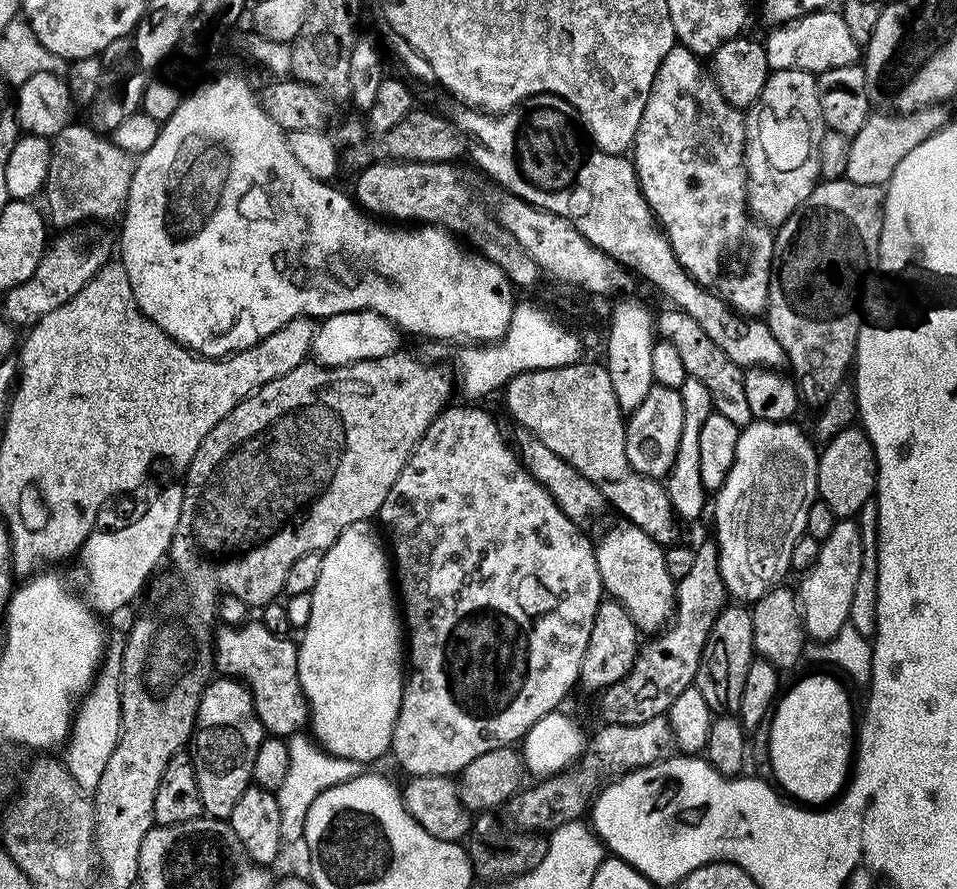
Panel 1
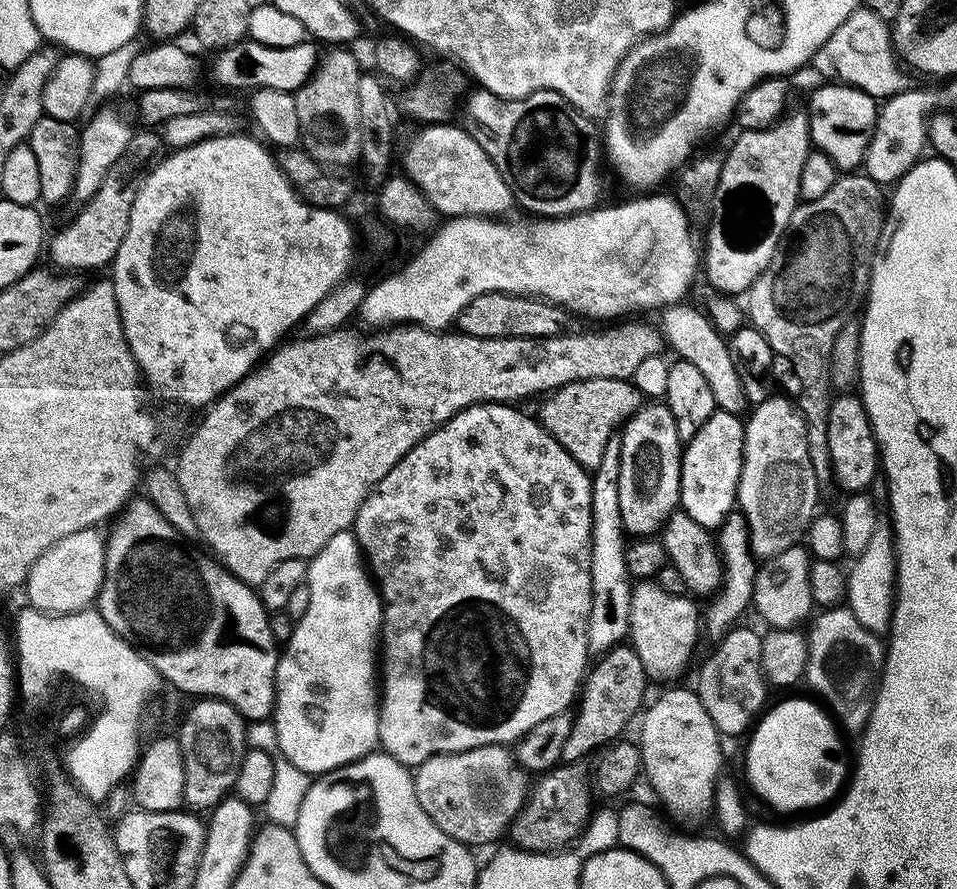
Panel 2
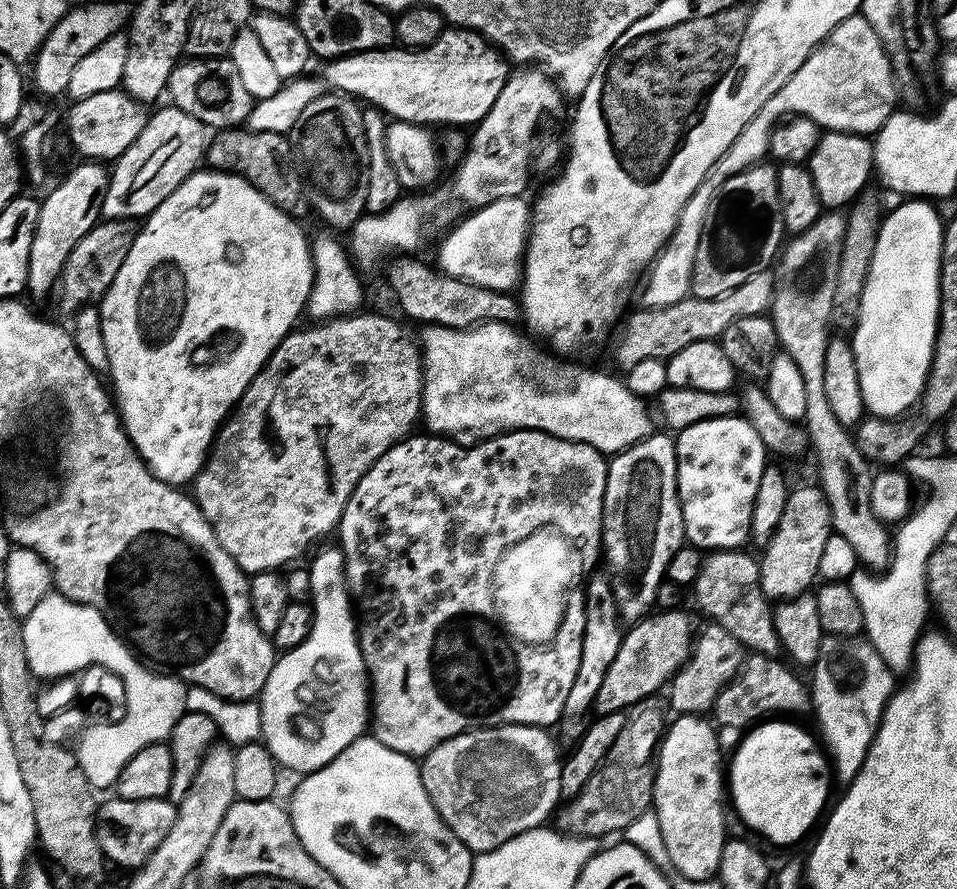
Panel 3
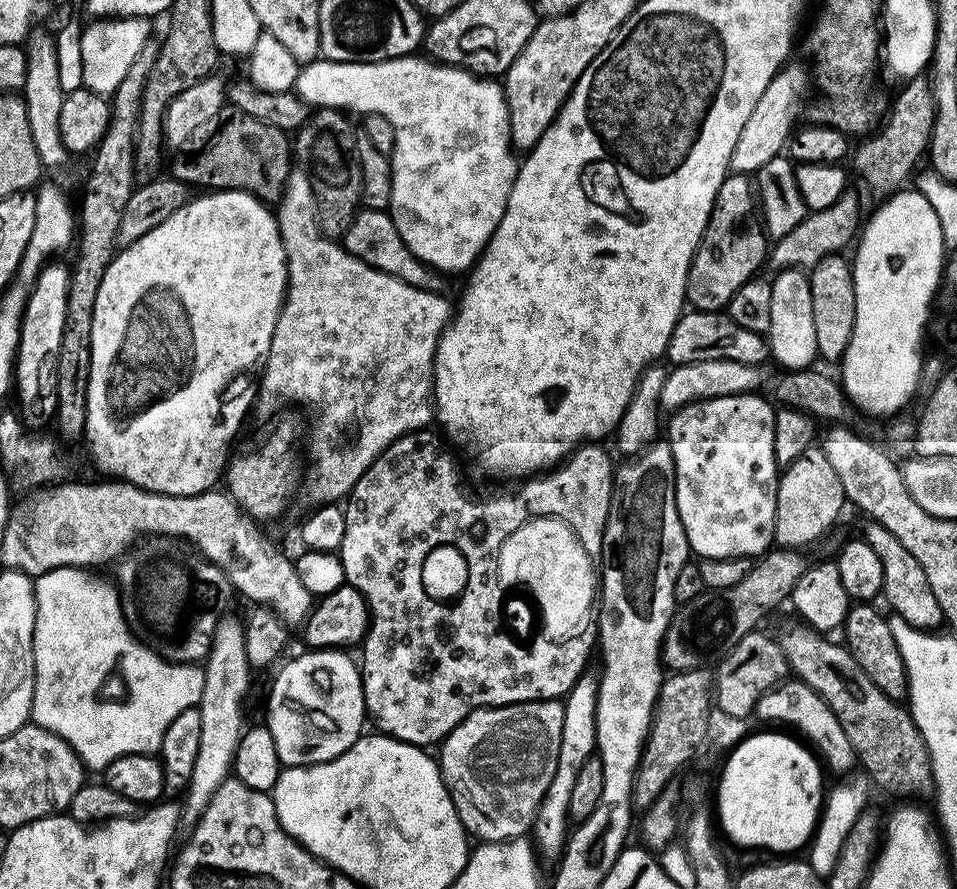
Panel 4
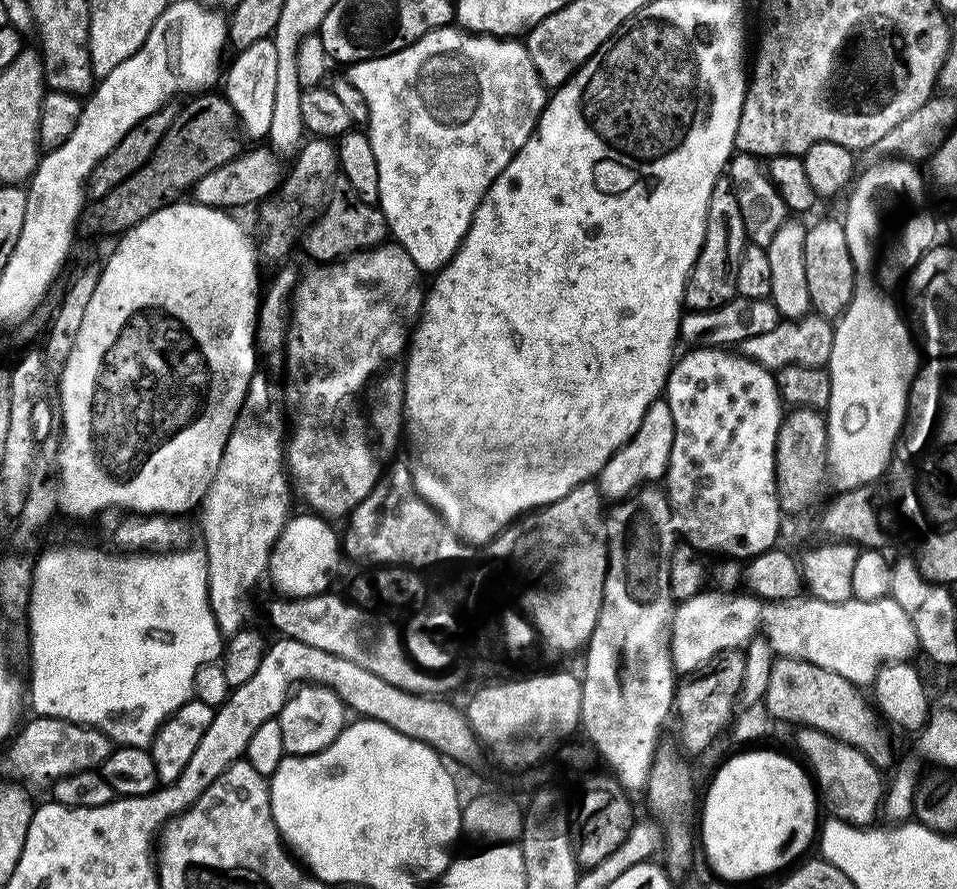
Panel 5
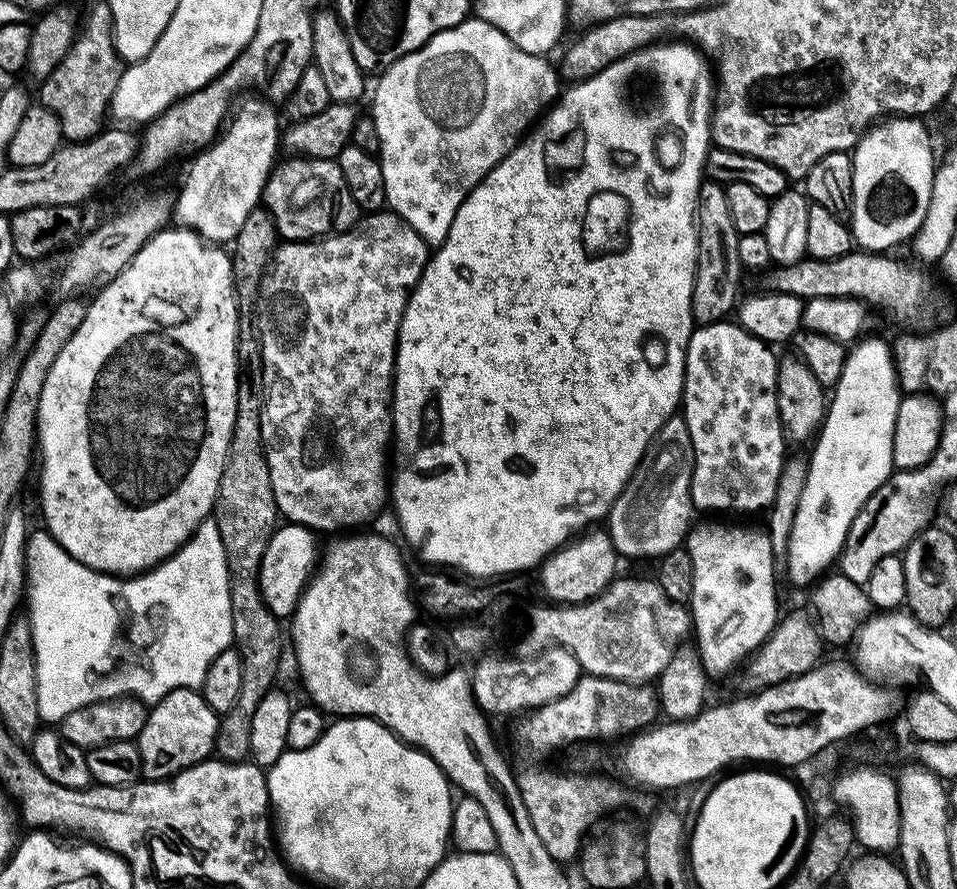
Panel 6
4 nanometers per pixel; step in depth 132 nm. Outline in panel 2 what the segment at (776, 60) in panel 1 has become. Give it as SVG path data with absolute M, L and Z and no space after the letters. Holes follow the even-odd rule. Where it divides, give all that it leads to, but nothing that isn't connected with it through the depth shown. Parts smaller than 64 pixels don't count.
M865 6L855 8L850 18L846 18L846 22L842 22L842 26L838 26L838 30L830 34L830 38L812 57L810 64L824 78L835 78L839 83L853 84L855 88L866 90L866 94L877 98L898 95L910 88L909 73L898 63L892 47L889 21Z

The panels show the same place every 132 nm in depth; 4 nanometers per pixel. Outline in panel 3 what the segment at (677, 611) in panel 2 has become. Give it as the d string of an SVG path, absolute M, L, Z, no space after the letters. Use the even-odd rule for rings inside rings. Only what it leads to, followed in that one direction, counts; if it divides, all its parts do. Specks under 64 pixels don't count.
M708 622L704 629L699 629L692 645L692 655L688 657L676 675L670 681L672 704L680 714L704 714L715 705L718 694L740 671L746 659L745 653L738 647L734 634L720 624Z

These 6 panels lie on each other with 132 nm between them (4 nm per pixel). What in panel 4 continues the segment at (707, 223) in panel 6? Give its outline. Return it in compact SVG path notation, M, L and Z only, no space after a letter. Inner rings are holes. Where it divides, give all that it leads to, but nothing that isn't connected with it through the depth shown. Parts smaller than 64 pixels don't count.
M744 174L725 176L708 215L704 236L692 255L692 265L688 267L687 303L697 312L727 309L739 288L766 264L769 252L770 237L764 231L764 217L753 181Z

